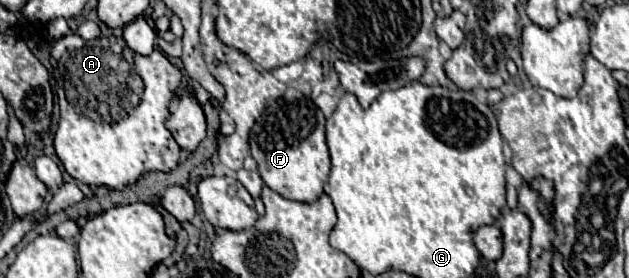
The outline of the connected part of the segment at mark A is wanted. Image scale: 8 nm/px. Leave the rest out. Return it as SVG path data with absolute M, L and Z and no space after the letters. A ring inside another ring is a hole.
M68 34L68 36L62 36L60 40L56 40L56 42L50 46L50 58L54 58L54 62L56 62L56 76L58 76L58 78L64 78L62 90L58 92L58 100L60 100L60 102L58 102L58 104L60 104L60 120L58 120L58 128L56 128L56 134L54 134L54 150L56 150L58 158L60 158L60 162L64 164L66 172L68 172L72 178L76 178L76 180L80 180L80 182L84 182L84 184L88 184L88 186L106 184L108 188L118 188L118 190L122 190L124 186L136 182L136 180L142 176L144 170L170 172L172 168L178 166L180 146L176 144L176 140L172 138L172 134L170 134L168 128L164 126L164 118L168 118L168 114L170 114L170 98L172 98L174 90L180 86L180 72L168 62L168 58L166 58L162 52L154 50L150 56L142 56L142 54L136 54L134 50L130 50L122 38L114 38L114 36L104 38L104 36L102 36L102 38L96 38L96 40L84 40L84 38L80 38L78 34ZM124 54L130 54L132 60L126 60Z

